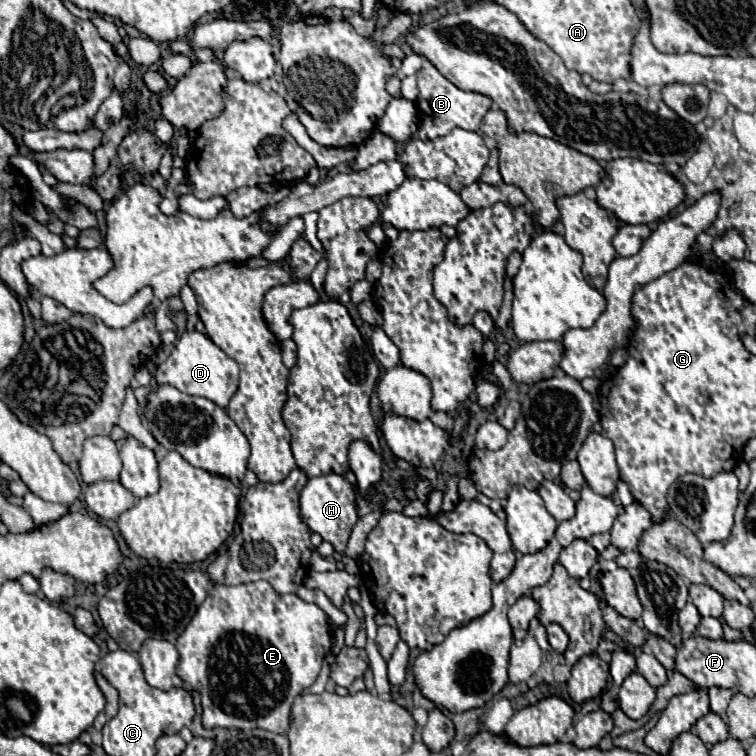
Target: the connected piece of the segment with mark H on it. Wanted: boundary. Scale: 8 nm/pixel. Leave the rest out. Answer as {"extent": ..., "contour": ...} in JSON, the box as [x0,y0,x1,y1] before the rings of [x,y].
{"extent":[300,474,358,554],"contour":[[[326,474],[318,478],[310,478],[308,484],[300,492],[300,516],[308,530],[314,534],[320,534],[324,542],[330,542],[338,554],[346,550],[350,532],[358,520],[356,512],[356,494],[350,482],[346,482],[340,474]]]}

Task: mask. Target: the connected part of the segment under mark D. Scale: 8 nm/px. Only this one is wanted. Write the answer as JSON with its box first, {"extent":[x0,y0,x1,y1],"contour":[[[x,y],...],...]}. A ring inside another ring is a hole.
{"extent":[156,330,240,408],"contour":[[[194,330],[194,332],[184,332],[178,338],[172,354],[166,358],[166,362],[162,362],[156,368],[156,382],[170,384],[190,396],[208,398],[216,406],[226,408],[228,400],[236,394],[236,388],[240,384],[240,368],[216,344],[212,344],[212,340],[208,336]]]}

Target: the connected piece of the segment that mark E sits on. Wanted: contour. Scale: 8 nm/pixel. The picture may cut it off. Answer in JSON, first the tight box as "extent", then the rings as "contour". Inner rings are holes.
{"extent":[176,582,332,734],"contour":[[[268,582],[250,584],[214,584],[204,604],[176,640],[180,652],[178,676],[200,694],[202,726],[204,728],[262,728],[276,734],[286,734],[290,728],[288,716],[294,698],[312,686],[320,674],[324,656],[332,648],[332,630],[328,616],[316,604],[300,600],[296,594],[278,594]]]}

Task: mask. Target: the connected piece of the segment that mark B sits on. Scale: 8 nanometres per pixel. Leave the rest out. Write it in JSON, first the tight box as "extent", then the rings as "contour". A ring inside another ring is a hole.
{"extent":[418,62,492,140],"contour":[[[430,62],[424,64],[418,72],[418,90],[420,90],[420,128],[418,128],[418,138],[420,140],[430,140],[438,136],[446,136],[452,128],[462,128],[462,130],[480,130],[480,122],[484,114],[490,110],[492,100],[484,94],[476,92],[464,92],[456,88],[448,78],[444,78],[436,66]]]}

